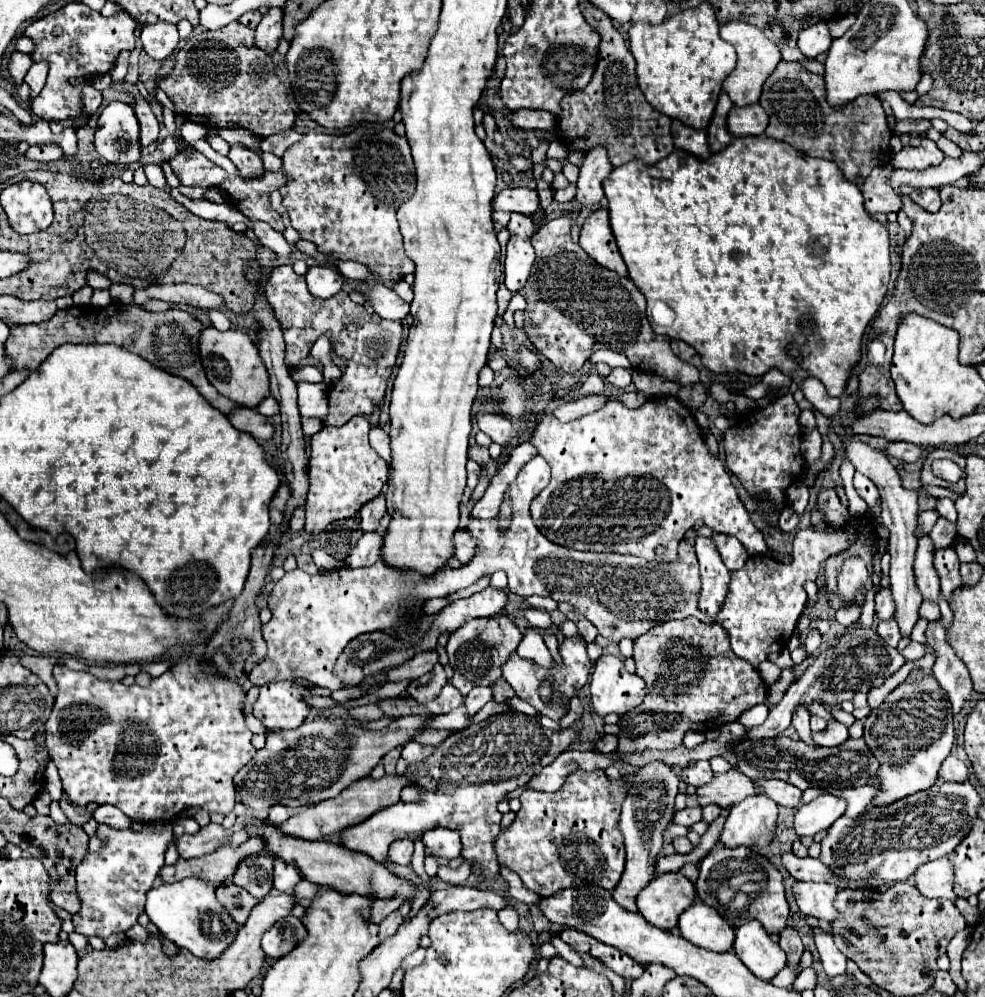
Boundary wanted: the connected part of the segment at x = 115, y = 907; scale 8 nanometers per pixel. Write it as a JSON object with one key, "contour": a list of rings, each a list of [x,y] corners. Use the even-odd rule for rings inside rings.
{"contour":[[[170,822],[144,824],[140,832],[130,828],[114,830],[106,824],[100,824],[98,836],[104,838],[104,848],[94,854],[88,852],[82,864],[76,868],[76,890],[82,900],[82,908],[78,914],[74,914],[72,922],[76,932],[88,938],[108,938],[138,924],[138,916],[144,912],[146,892],[152,888],[160,868],[164,866],[164,852],[174,840],[174,830]]]}

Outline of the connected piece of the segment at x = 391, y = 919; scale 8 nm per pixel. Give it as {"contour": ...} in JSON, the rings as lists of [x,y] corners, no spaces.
{"contour":[[[392,912],[388,918],[384,918],[380,924],[378,924],[378,938],[380,938],[380,942],[384,942],[386,938],[390,938],[396,930],[398,930],[398,926],[402,924],[402,916],[398,914],[398,912]]]}

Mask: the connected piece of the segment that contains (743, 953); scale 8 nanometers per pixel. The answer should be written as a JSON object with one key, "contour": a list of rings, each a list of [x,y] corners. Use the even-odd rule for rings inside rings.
{"contour":[[[756,920],[736,928],[734,952],[744,966],[762,980],[772,980],[786,966],[786,954]]]}

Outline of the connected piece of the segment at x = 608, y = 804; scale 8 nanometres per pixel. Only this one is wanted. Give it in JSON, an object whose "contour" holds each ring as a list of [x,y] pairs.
{"contour":[[[574,770],[568,774],[564,786],[558,792],[536,792],[526,788],[520,796],[522,808],[518,810],[514,822],[506,830],[502,830],[498,838],[494,838],[498,864],[508,866],[522,878],[522,884],[528,890],[544,898],[554,896],[556,892],[562,892],[566,888],[580,888],[586,884],[612,890],[618,884],[626,862],[624,842],[618,830],[618,816],[628,790],[630,786],[624,780],[610,782],[604,770]]]}

